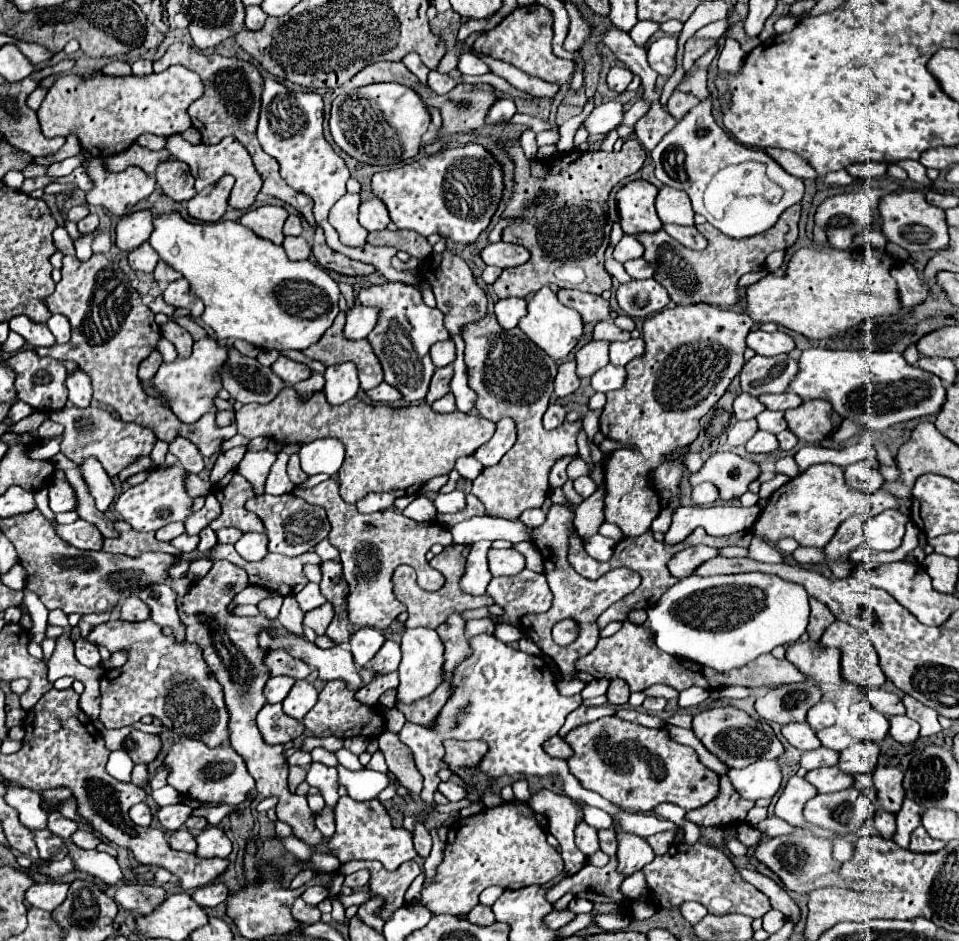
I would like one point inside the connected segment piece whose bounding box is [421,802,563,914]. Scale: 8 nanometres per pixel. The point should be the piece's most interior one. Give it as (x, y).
(504, 846)

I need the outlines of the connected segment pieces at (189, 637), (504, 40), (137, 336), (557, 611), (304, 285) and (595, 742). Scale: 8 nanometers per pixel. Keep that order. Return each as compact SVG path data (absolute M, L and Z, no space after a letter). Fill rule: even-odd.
M227 560L216 561L205 578L191 584L189 592L177 598L179 618L185 626L185 640L201 646L203 658L211 674L223 686L225 706L229 710L229 744L245 760L247 770L255 780L257 792L263 798L279 796L281 800L276 805L277 818L291 826L295 838L299 838L307 846L319 846L323 842L323 834L313 826L315 814L309 810L307 798L291 794L287 788L289 764L287 764L287 758L283 756L287 748L283 744L277 744L277 746L265 744L255 722L257 712L267 704L263 688L265 688L265 682L269 680L269 668L263 662L267 656L267 650L259 646L259 632L267 630L269 636L275 636L277 630L271 618L235 616L227 608L233 602L233 598L243 588L247 588L247 584L249 584L248 575L243 568ZM217 592L223 592L223 594L217 594Z
M533 4L533 6L517 8L497 28L481 34L475 40L473 49L477 53L485 54L503 62L509 62L509 64L517 66L519 70L523 70L531 76L539 76L543 80L555 82L557 86L563 86L571 80L575 64L571 60L557 58L551 52L551 40L553 40L553 16L545 6Z
M93 254L87 262L81 262L77 256L65 256L61 270L63 270L63 278L57 284L55 292L49 298L45 298L45 306L53 314L63 312L69 320L77 320L77 326L71 328L69 342L53 344L49 348L37 348L35 352L41 356L49 354L51 358L57 358L57 360L73 360L77 366L81 366L93 380L93 398L105 406L115 408L119 418L123 418L125 422L135 422L139 426L151 428L157 434L157 438L167 444L173 442L177 436L183 436L191 440L203 456L211 456L219 452L221 444L229 440L229 426L223 426L223 428L217 426L215 412L205 414L205 418L201 418L201 422L195 422L193 426L185 426L183 422L177 422L177 418L173 418L173 414L169 414L169 410L165 410L165 406L157 402L157 398L147 396L143 392L141 382L137 378L137 368L157 348L157 342L161 338L161 328L157 326L155 314L151 312L151 308L141 302L141 296L131 286L131 280L125 276L125 272L117 264L113 264L105 254Z
M553 504L549 508L549 516L547 516L545 524L533 530L533 542L545 560L545 576L547 576L547 582L549 582L551 592L553 592L553 606L543 614L525 614L521 618L523 634L529 636L529 632L531 632L533 640L537 634L539 640L535 640L535 644L541 648L541 652L545 656L555 660L555 664L559 666L565 680L575 680L575 676L579 674L579 670L575 668L575 662L581 656L587 656L597 646L597 642L599 642L597 618L599 618L599 614L605 612L613 602L631 594L641 584L641 576L629 568L617 568L617 570L601 576L599 580L587 580L581 574L577 574L567 562L567 548L569 548L571 530L573 530L573 512L569 506L559 506L559 504ZM565 618L575 620L577 638L569 646L557 646L551 640L551 628Z
M177 212L167 216L155 216L153 234L149 244L157 250L159 258L169 266L179 270L191 284L191 292L199 294L205 312L201 320L217 334L219 340L245 340L261 350L305 350L311 344L319 342L325 330L333 324L339 314L339 286L337 282L319 268L317 264L303 260L293 262L287 258L283 246L275 246L269 240L263 240L253 234L247 226L239 222L221 220L215 224L205 222L187 222Z
M607 716L573 728L565 742L573 750L567 758L569 770L581 786L623 810L649 812L663 802L695 810L719 794L719 776L699 762L693 748L671 740L667 728L655 730Z

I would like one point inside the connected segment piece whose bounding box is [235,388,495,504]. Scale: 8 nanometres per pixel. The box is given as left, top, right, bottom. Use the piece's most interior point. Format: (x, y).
(386, 450)

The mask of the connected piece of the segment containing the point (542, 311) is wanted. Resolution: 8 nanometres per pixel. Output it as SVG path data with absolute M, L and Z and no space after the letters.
M541 288L531 300L529 300L529 314L521 318L519 328L541 348L545 350L553 360L565 358L581 340L583 336L583 318L577 314L577 310L567 308L559 302L557 294L551 288Z

